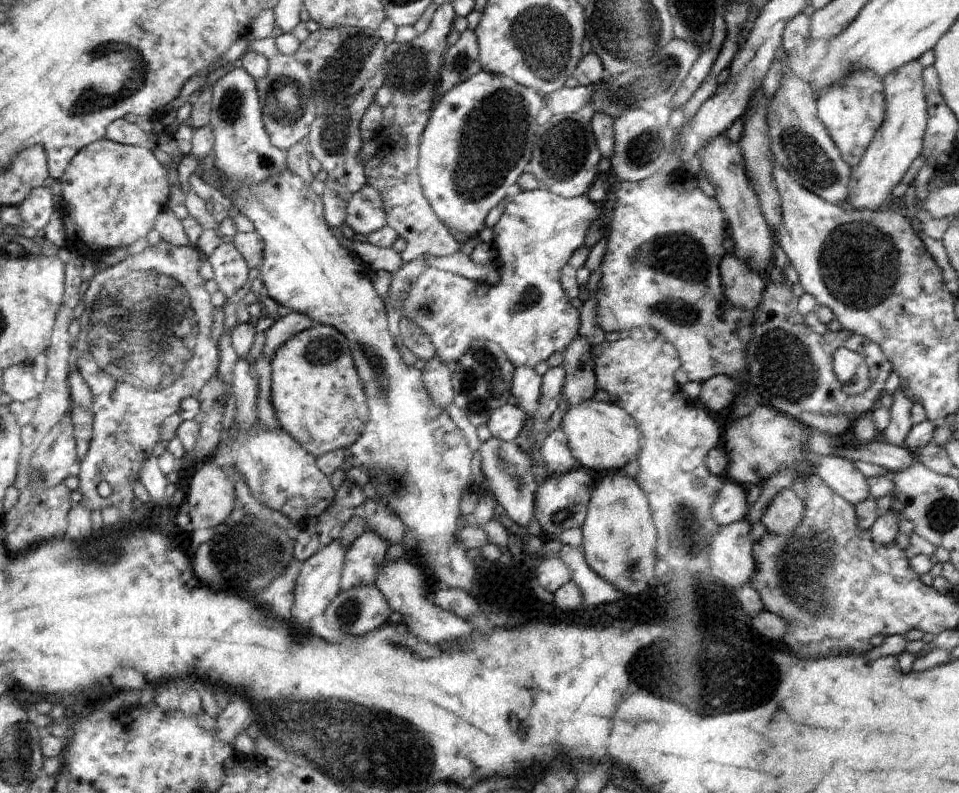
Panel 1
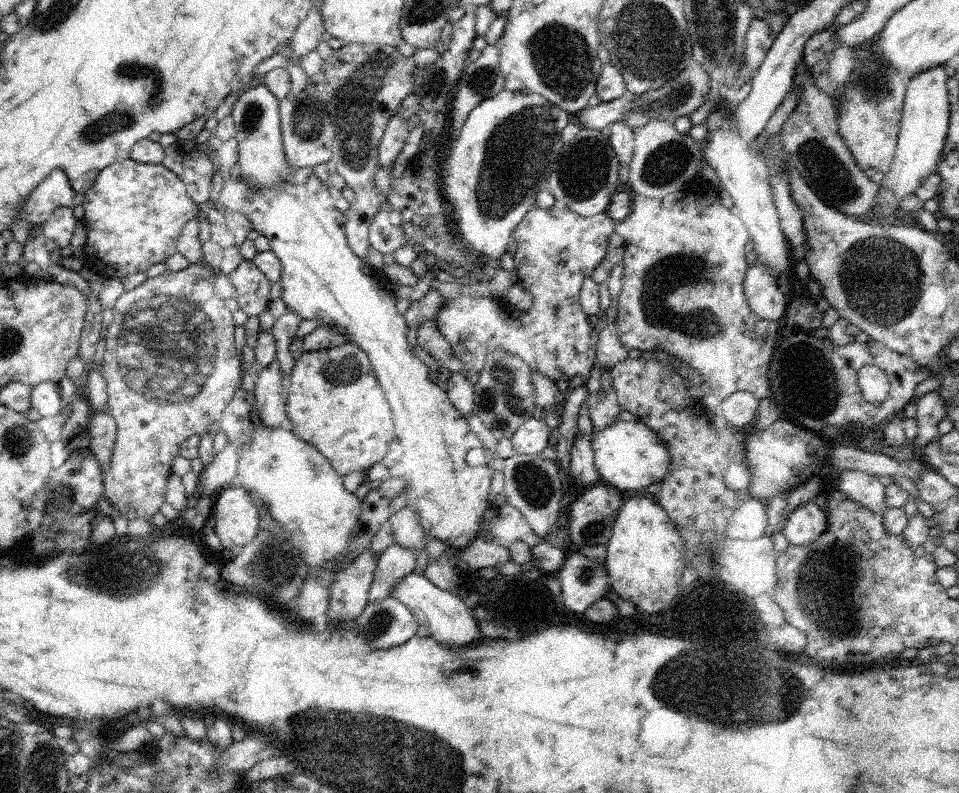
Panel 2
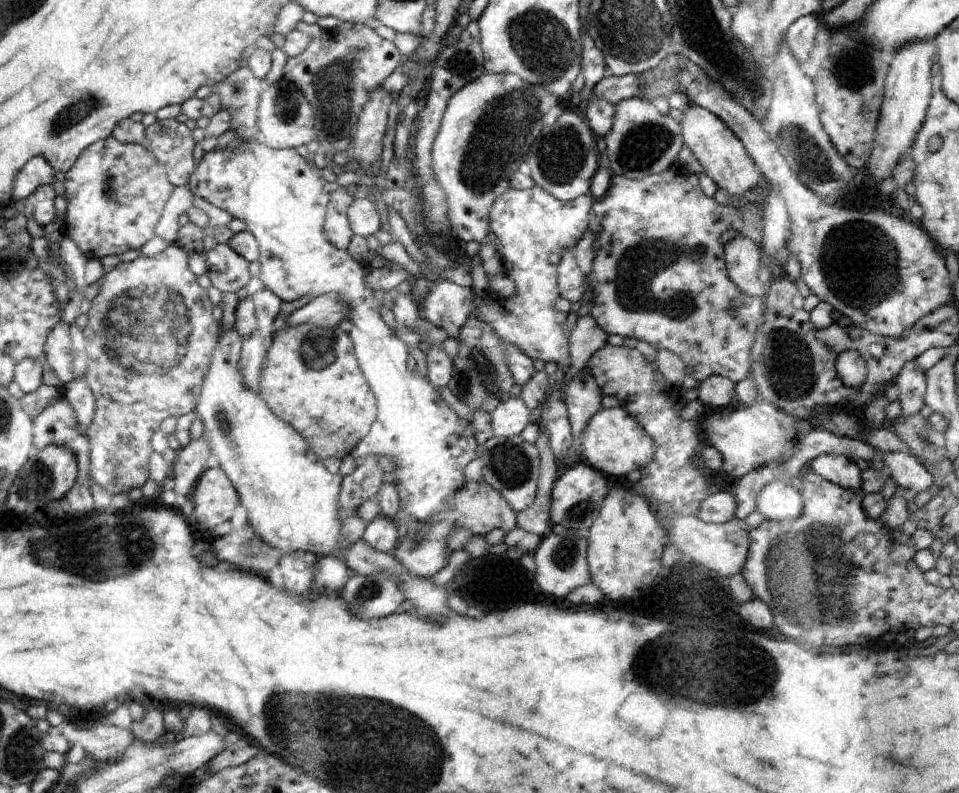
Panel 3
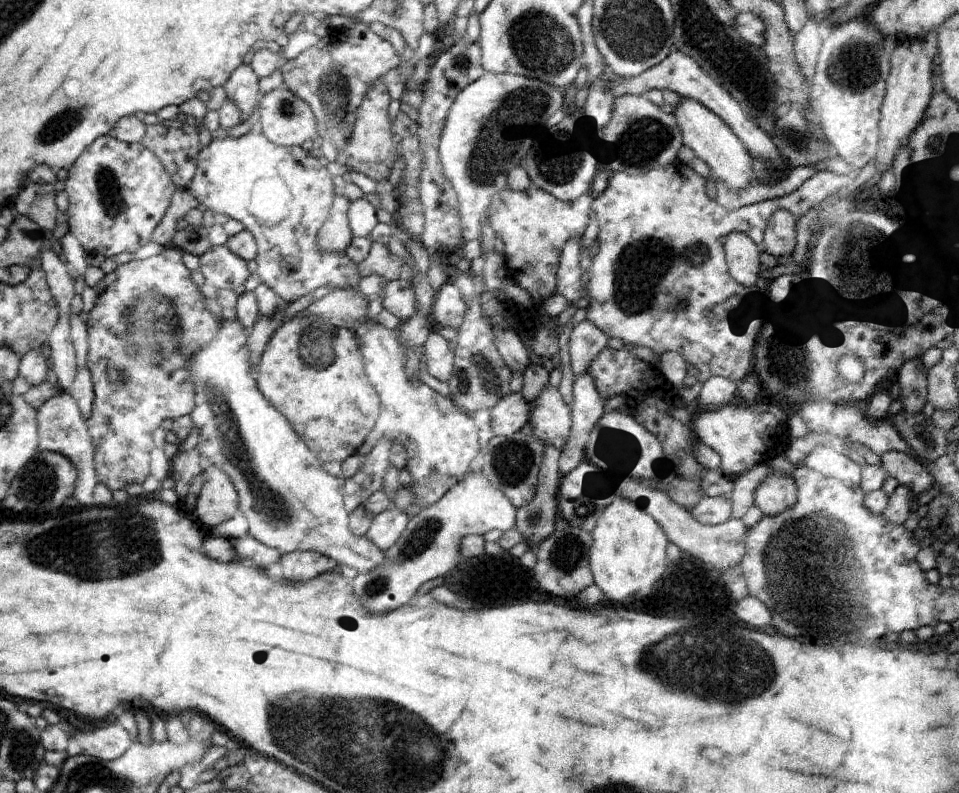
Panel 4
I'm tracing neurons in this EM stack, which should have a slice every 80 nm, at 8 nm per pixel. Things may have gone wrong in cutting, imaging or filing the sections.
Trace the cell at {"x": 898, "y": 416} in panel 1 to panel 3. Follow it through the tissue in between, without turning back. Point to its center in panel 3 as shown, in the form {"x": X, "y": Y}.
{"x": 912, "y": 383}

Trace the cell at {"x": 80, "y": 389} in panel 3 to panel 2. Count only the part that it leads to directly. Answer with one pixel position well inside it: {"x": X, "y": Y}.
{"x": 102, "y": 430}

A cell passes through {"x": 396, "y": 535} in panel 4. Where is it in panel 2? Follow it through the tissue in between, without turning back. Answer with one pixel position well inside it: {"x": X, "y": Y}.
{"x": 396, "y": 562}

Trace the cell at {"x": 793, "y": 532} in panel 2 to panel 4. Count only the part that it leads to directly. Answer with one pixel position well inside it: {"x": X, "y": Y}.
{"x": 777, "y": 493}

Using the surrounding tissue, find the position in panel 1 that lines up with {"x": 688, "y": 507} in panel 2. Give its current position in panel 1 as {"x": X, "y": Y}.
{"x": 665, "y": 491}

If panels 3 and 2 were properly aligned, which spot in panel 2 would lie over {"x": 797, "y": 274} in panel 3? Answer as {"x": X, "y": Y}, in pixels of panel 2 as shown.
{"x": 818, "y": 290}

